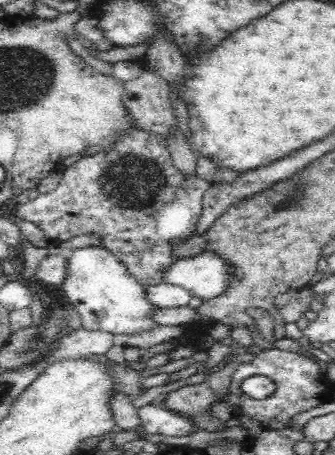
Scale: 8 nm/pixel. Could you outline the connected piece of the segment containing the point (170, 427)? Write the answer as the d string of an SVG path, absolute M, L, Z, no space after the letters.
M154 404L147 405L145 410L137 414L146 433L180 437L194 432L191 416L186 414L166 410Z

